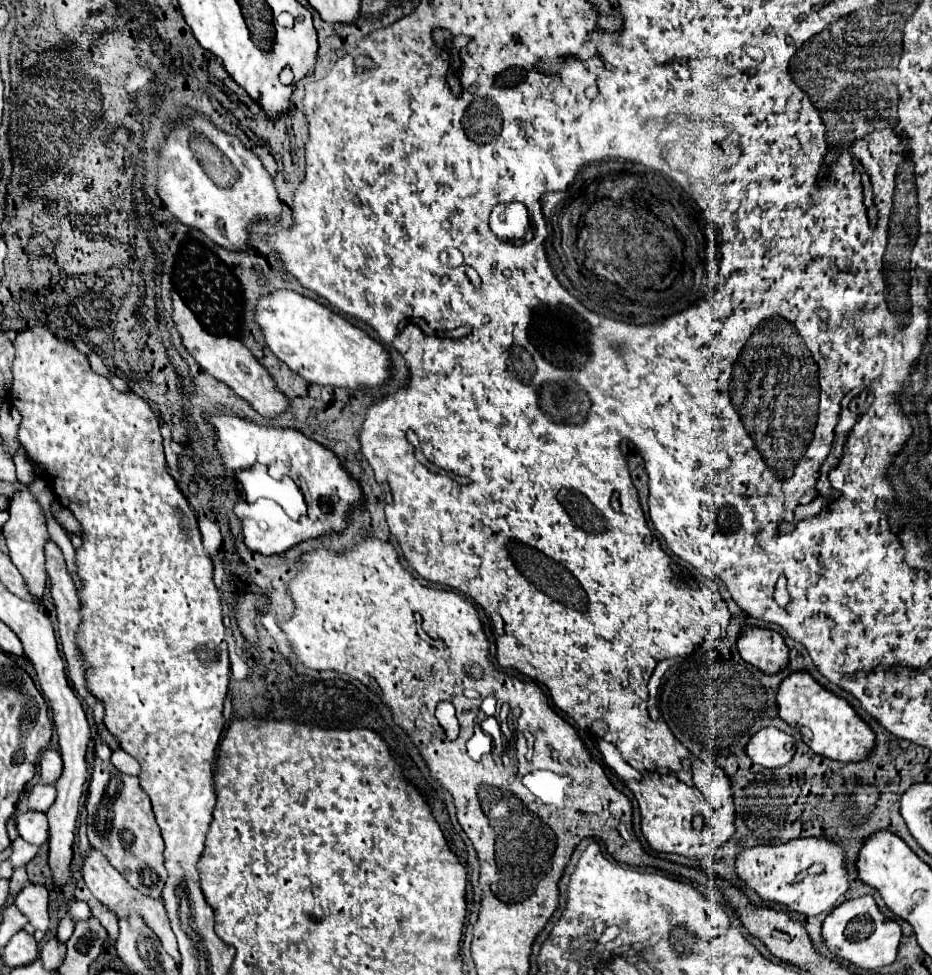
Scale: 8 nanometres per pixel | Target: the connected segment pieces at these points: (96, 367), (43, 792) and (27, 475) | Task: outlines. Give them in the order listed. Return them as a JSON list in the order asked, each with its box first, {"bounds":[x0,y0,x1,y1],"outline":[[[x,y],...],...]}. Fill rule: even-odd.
[{"bounds":[88,352,110,376],"outline":[[[96,352],[88,354],[88,362],[90,362],[90,366],[92,366],[94,372],[98,372],[98,374],[102,374],[102,376],[108,376],[108,374],[110,374],[108,366],[102,362],[102,358],[100,358]]]},{"bounds":[28,784,56,812],"outline":[[[36,784],[30,792],[28,798],[28,810],[36,810],[36,812],[48,812],[48,808],[54,804],[56,800],[56,790],[54,786],[46,786],[46,784]]]},{"bounds":[13,454,35,484],"outline":[[[15,454],[13,461],[16,467],[17,480],[24,484],[33,482],[35,478],[34,469],[25,456],[22,454]]]}]

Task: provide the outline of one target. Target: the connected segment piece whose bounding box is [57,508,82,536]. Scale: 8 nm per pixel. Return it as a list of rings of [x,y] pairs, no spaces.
[[[62,508],[62,511],[58,512],[57,521],[66,531],[81,535],[82,528],[79,522],[67,508]]]

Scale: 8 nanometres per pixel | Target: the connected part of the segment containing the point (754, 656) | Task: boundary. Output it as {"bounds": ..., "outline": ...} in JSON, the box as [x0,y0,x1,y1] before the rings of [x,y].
{"bounds":[736,626,788,674],"outline":[[[746,626],[736,640],[736,648],[748,664],[768,674],[778,672],[788,662],[788,646],[776,630]]]}

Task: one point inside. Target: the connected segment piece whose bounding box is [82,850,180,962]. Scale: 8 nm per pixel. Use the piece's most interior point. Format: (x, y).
(105, 883)

